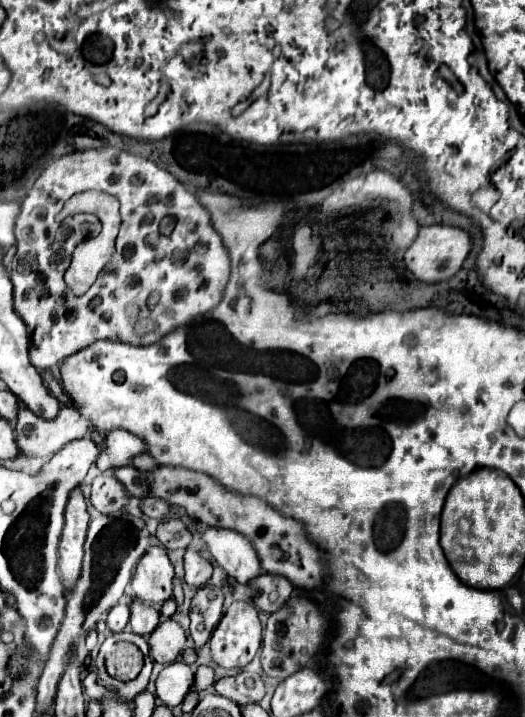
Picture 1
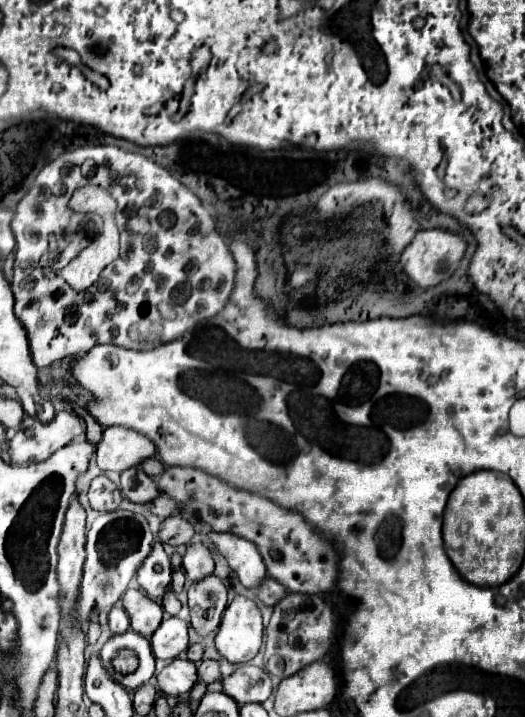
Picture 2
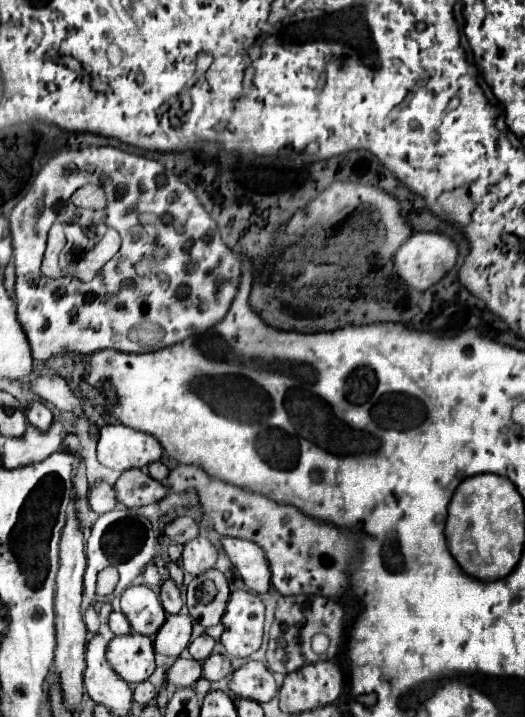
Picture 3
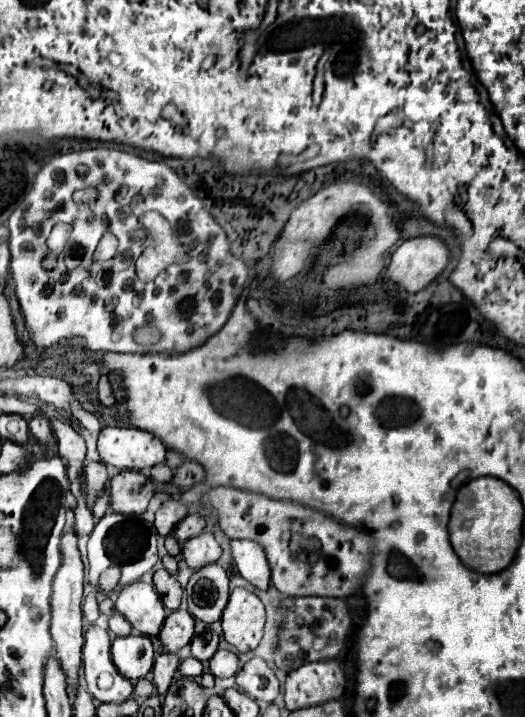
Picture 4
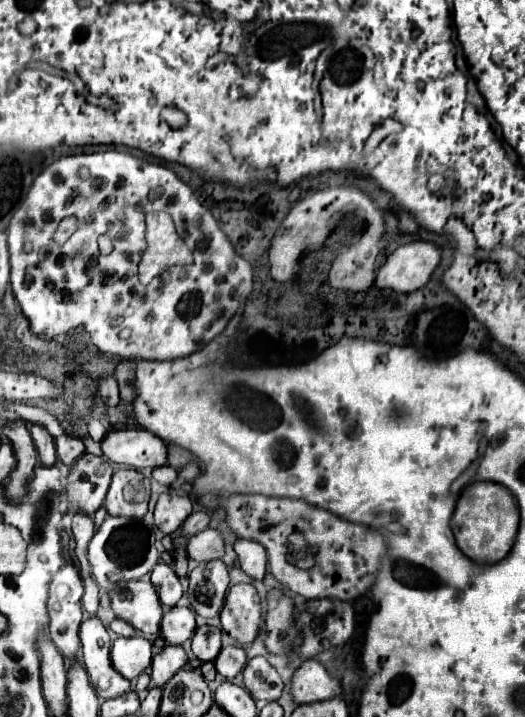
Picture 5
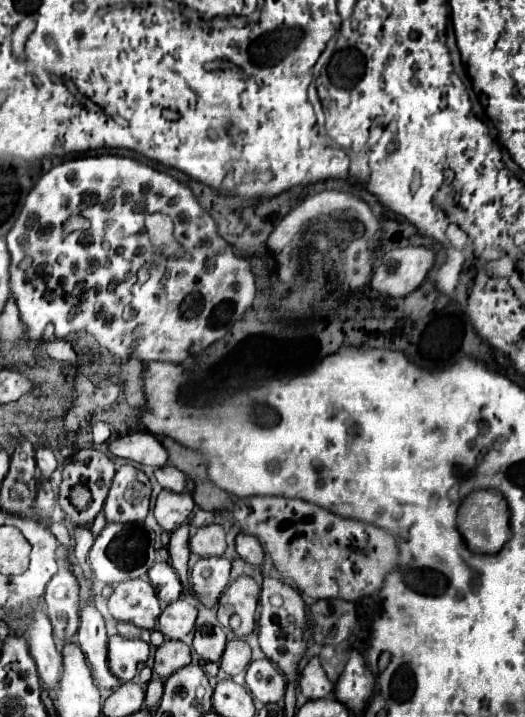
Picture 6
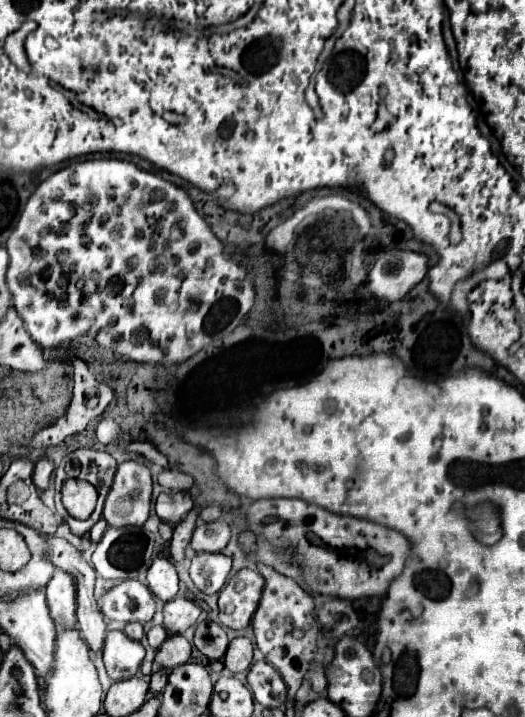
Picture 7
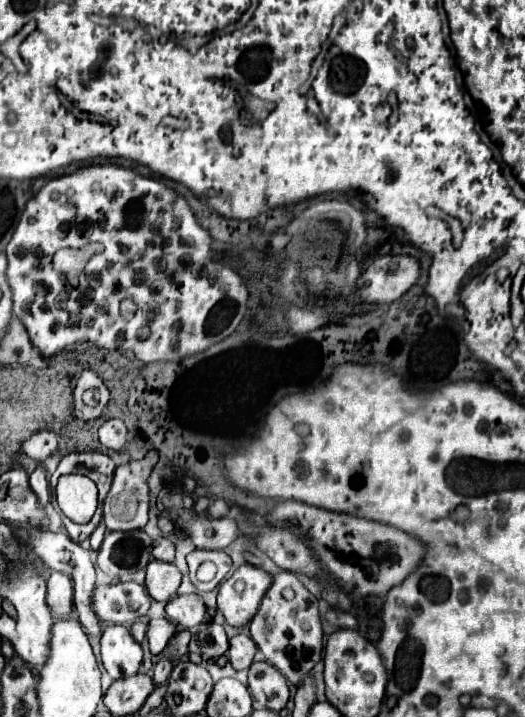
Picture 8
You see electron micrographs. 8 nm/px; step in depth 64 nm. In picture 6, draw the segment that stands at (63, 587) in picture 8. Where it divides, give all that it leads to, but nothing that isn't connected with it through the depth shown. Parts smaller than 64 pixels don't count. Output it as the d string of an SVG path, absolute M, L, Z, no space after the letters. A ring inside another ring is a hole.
M60 568L48 582L44 602L48 602L48 618L54 626L58 642L70 640L80 622L80 586L70 568Z

